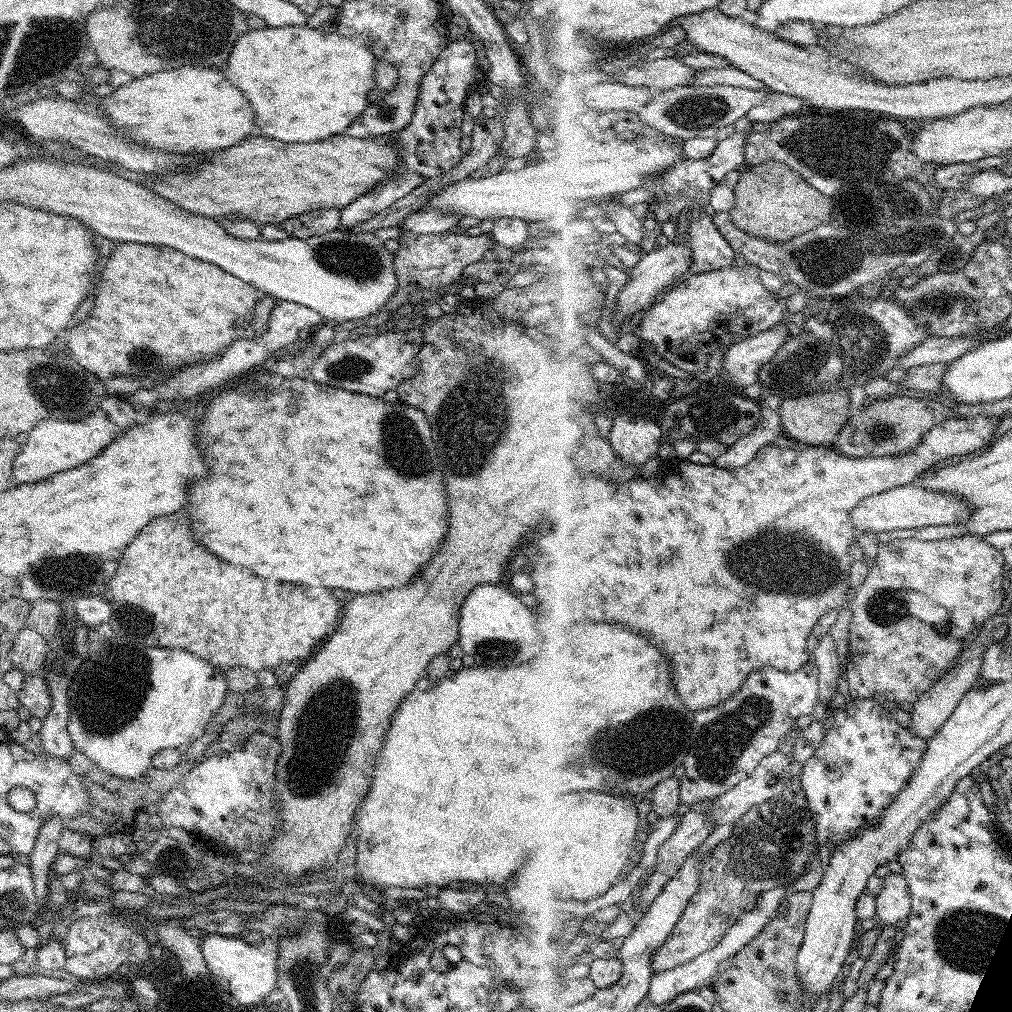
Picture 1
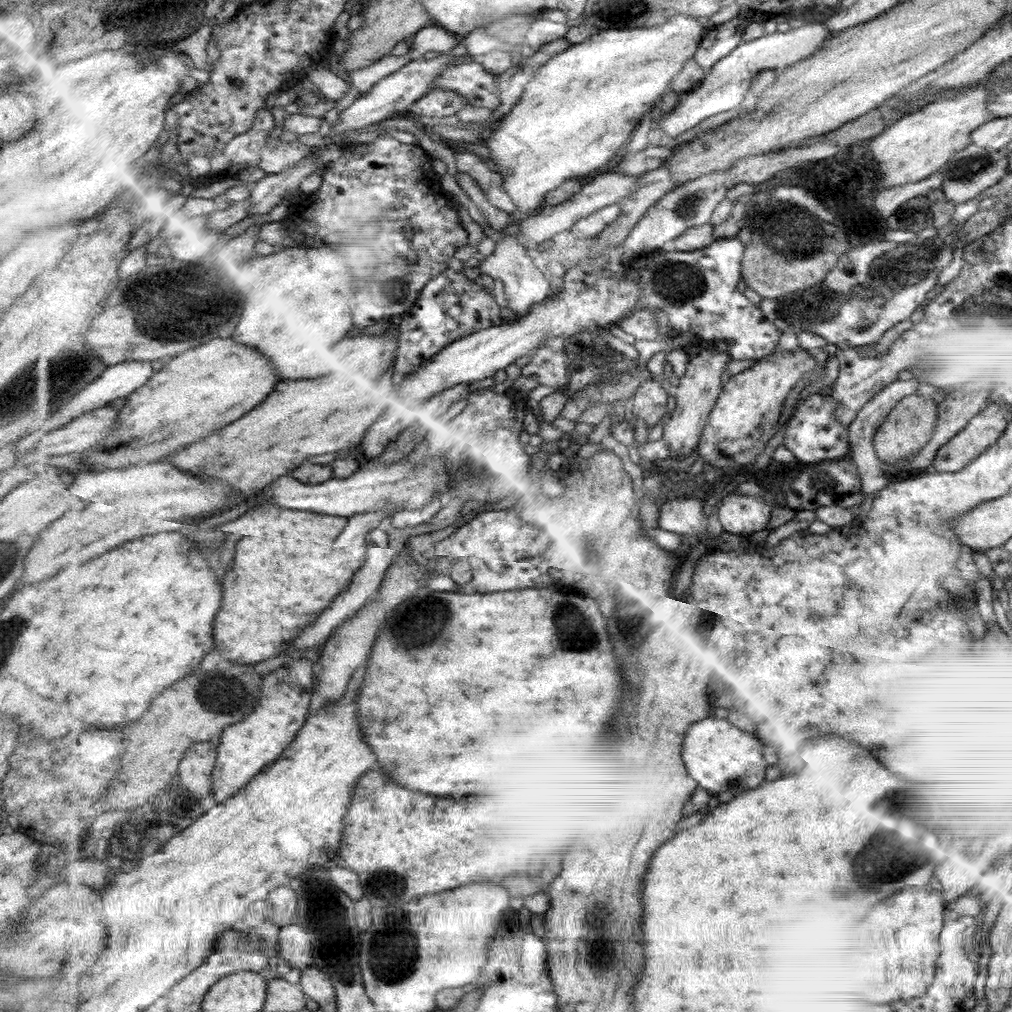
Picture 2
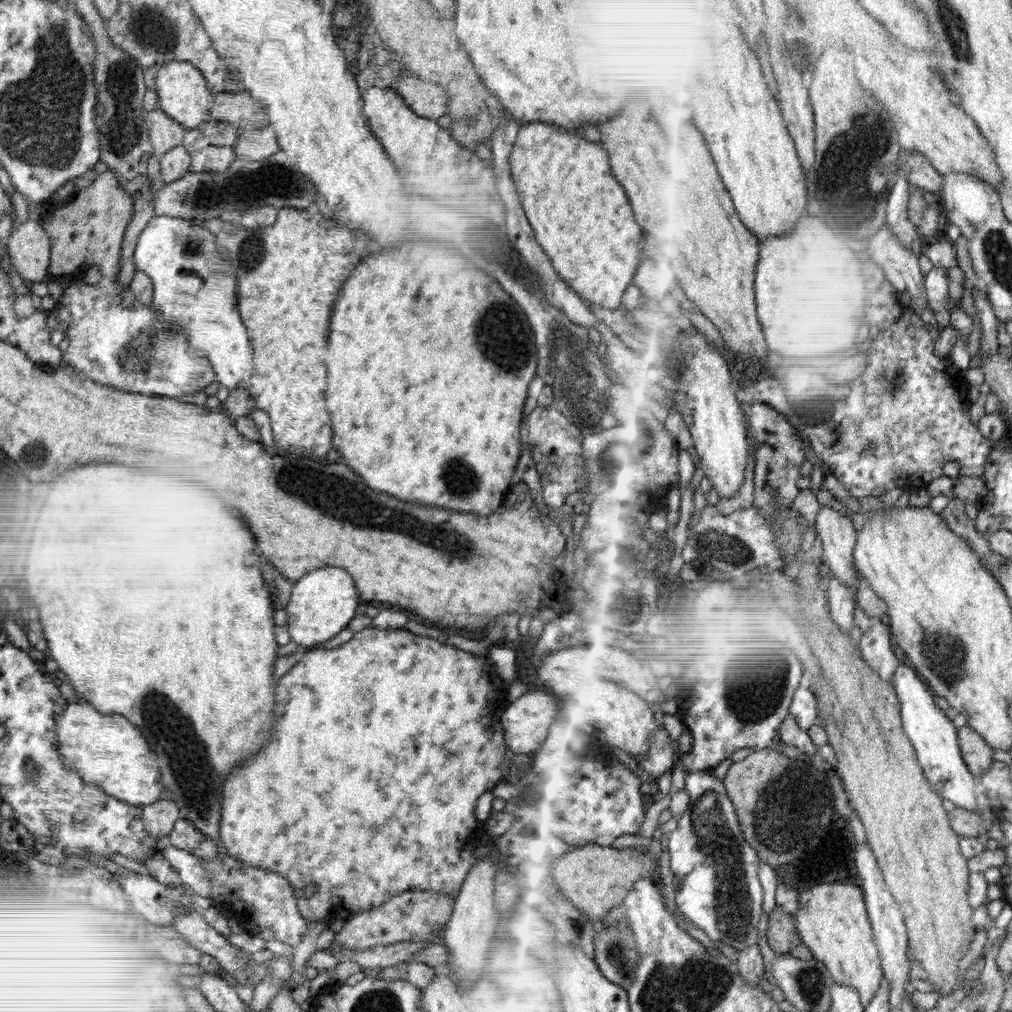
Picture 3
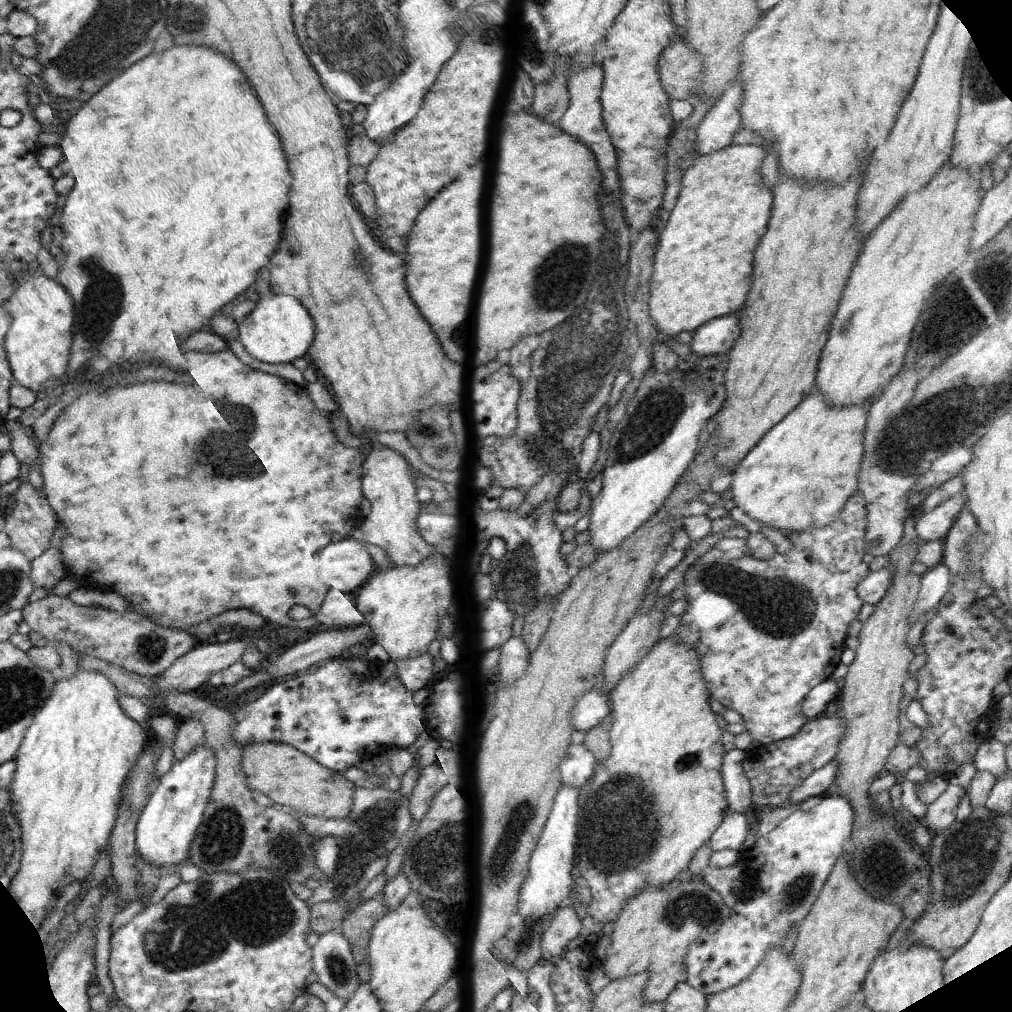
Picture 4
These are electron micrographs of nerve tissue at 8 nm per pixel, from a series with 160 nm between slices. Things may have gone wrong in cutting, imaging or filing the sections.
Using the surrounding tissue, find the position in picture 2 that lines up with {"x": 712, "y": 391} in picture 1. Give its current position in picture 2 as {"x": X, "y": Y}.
{"x": 805, "y": 461}

